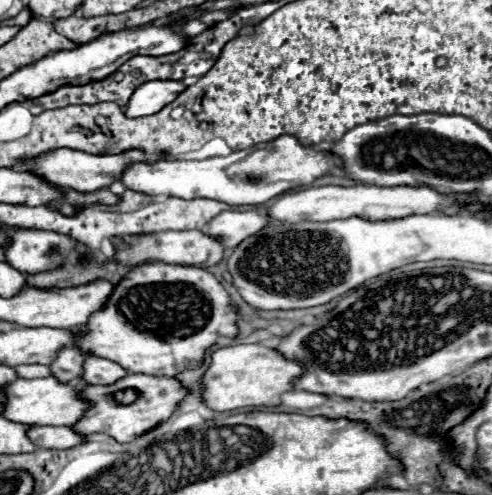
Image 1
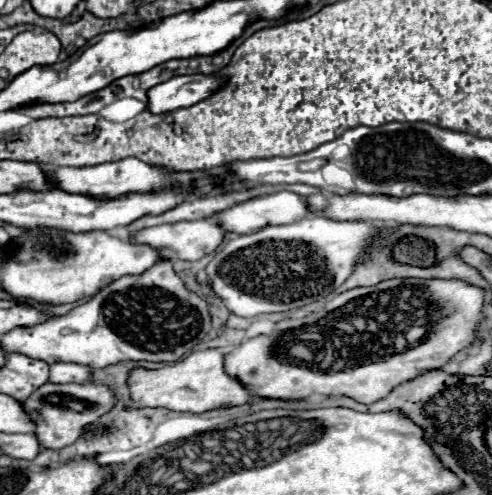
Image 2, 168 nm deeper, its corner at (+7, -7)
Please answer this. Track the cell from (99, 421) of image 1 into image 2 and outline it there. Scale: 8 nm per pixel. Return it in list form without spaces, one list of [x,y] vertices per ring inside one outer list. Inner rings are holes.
[[[44,383],[38,387],[26,401],[22,401],[24,411],[30,415],[30,419],[36,423],[34,435],[44,449],[62,449],[66,445],[72,445],[76,439],[84,435],[84,427],[94,423],[100,415],[108,413],[114,407],[114,395],[104,385],[94,383]]]

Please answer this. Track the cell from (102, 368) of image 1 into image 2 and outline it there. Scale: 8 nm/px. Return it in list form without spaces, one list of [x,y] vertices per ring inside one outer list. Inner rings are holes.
[[[52,363],[48,381],[50,383],[86,383],[88,367],[78,363]]]

